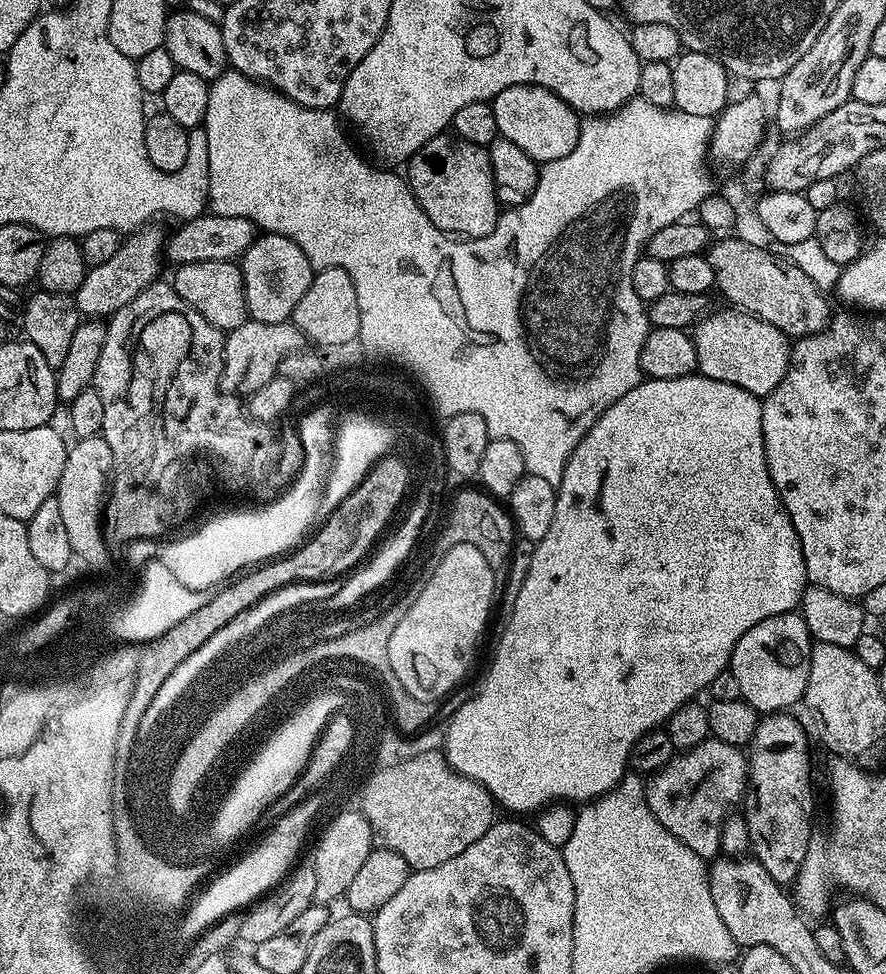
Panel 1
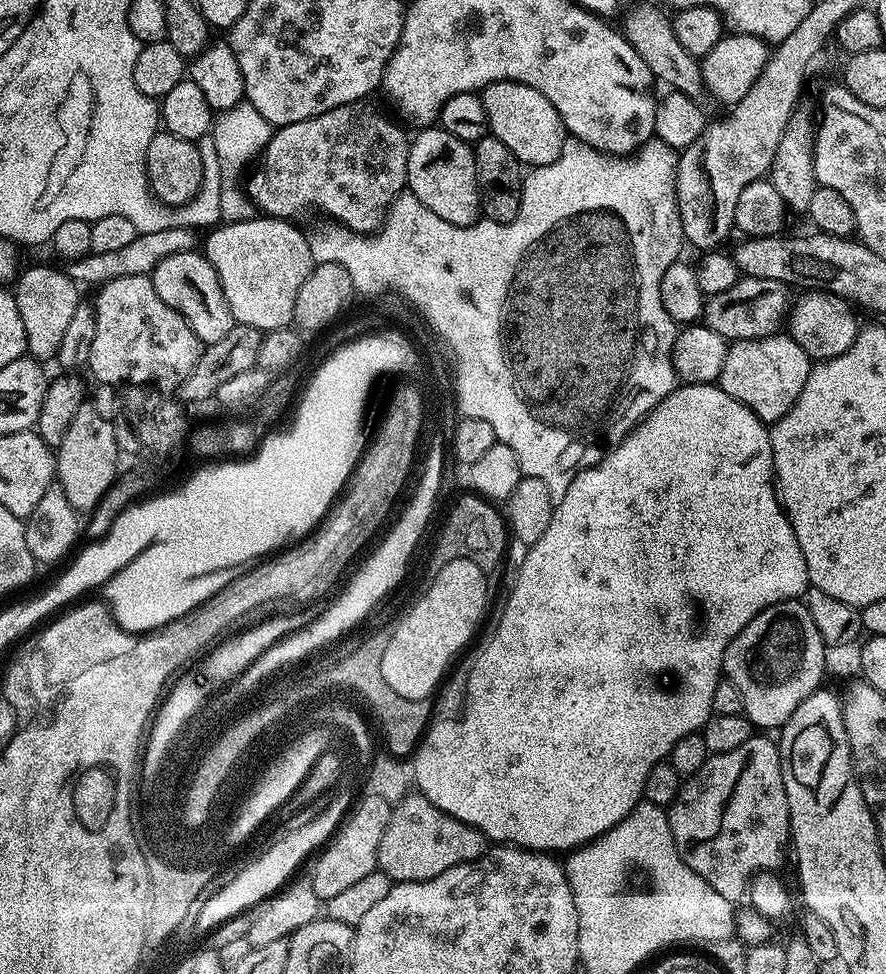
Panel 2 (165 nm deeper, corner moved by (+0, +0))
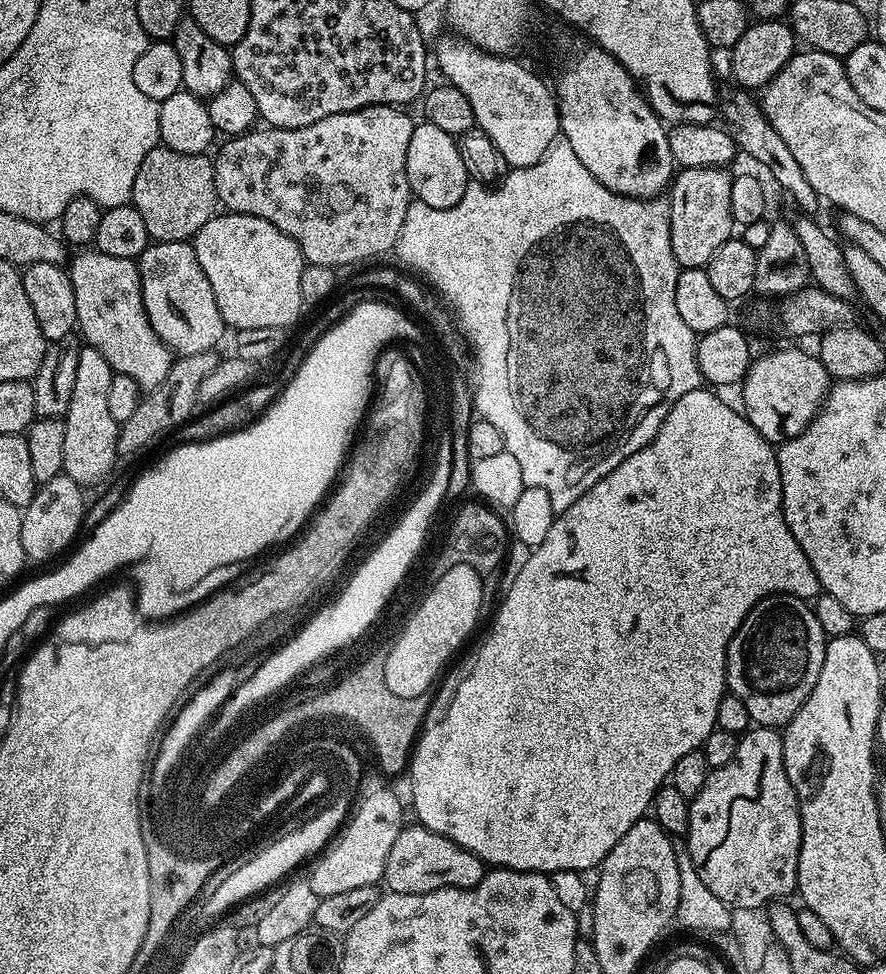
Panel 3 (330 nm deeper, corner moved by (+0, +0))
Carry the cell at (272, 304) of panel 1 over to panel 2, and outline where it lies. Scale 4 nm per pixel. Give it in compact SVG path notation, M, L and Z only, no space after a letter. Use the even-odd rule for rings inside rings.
M260 214L251 220L221 223L205 235L209 235L205 240L203 237L202 251L222 282L237 324L254 326L265 333L293 323L298 290L302 290L302 282L312 273L314 261L307 235L292 224L295 223L288 218Z

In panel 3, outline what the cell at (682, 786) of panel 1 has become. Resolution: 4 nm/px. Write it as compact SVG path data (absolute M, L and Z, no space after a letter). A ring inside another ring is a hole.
M753 727L739 737L740 745L736 751L736 757L726 766L714 768L709 771L706 778L706 786L698 790L696 796L690 800L690 826L686 837L686 851L690 854L694 870L698 870L698 878L702 878L702 883L714 893L729 908L754 908L763 909L765 906L783 901L788 895L797 891L796 875L798 874L798 854L800 853L800 843L802 842L802 822L800 821L800 799L796 796L794 786L790 786L790 778L786 774L784 765L784 742L781 733L775 728Z

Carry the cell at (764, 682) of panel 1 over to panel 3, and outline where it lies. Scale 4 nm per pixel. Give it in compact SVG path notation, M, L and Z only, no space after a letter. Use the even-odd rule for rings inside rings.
M768 596L758 602L754 610L750 610L742 626L738 626L734 638L728 643L727 691L742 698L742 706L746 706L753 725L775 729L787 726L818 682L825 643L824 631L822 626L818 626L818 618L813 614L809 601L799 600L796 596Z

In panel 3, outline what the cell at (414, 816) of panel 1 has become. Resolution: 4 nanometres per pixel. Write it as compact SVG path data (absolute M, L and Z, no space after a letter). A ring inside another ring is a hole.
M418 822L409 823L394 838L394 847L391 848L389 856L386 857L386 870L384 871L383 887L388 892L398 894L430 894L430 890L442 890L443 888L473 888L482 882L486 865L479 860L470 850L455 844L450 838L438 834L434 830L424 828Z

